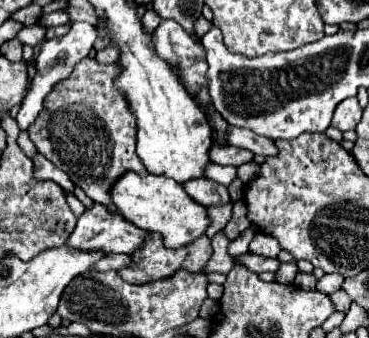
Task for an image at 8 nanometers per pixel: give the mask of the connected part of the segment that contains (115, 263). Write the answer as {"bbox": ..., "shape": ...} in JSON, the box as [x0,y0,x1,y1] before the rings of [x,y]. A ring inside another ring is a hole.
{"bbox":[94,254,132,270],"shape":[[[108,254],[94,268],[98,268],[98,270],[122,270],[130,264],[132,264],[132,260],[128,254]]]}

